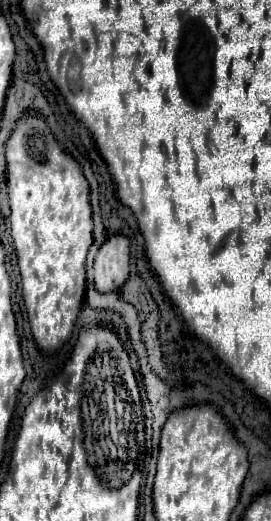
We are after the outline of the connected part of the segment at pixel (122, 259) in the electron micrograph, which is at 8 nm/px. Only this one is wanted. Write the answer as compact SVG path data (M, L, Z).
M122 235L108 237L94 259L94 285L100 293L120 291L130 273L130 241Z

